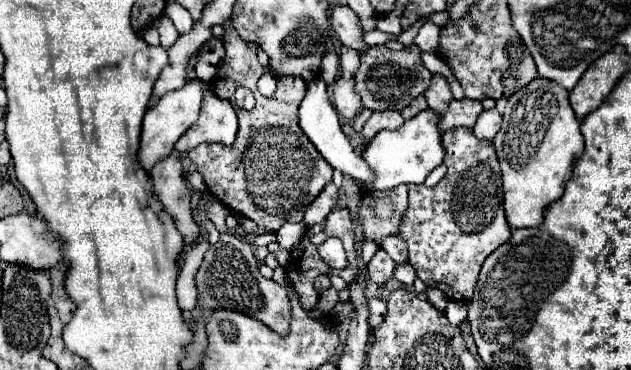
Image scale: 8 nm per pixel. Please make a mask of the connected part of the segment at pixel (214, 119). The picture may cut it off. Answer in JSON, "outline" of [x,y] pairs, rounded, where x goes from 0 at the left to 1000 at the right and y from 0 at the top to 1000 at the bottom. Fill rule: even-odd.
{"outline":[[[326,249],[311,341],[304,341],[304,351],[298,351],[298,362],[292,362],[276,400],[282,411],[298,411],[323,384],[368,389],[374,373],[374,351],[377,351],[377,324],[365,270],[349,270],[336,249]]]}

